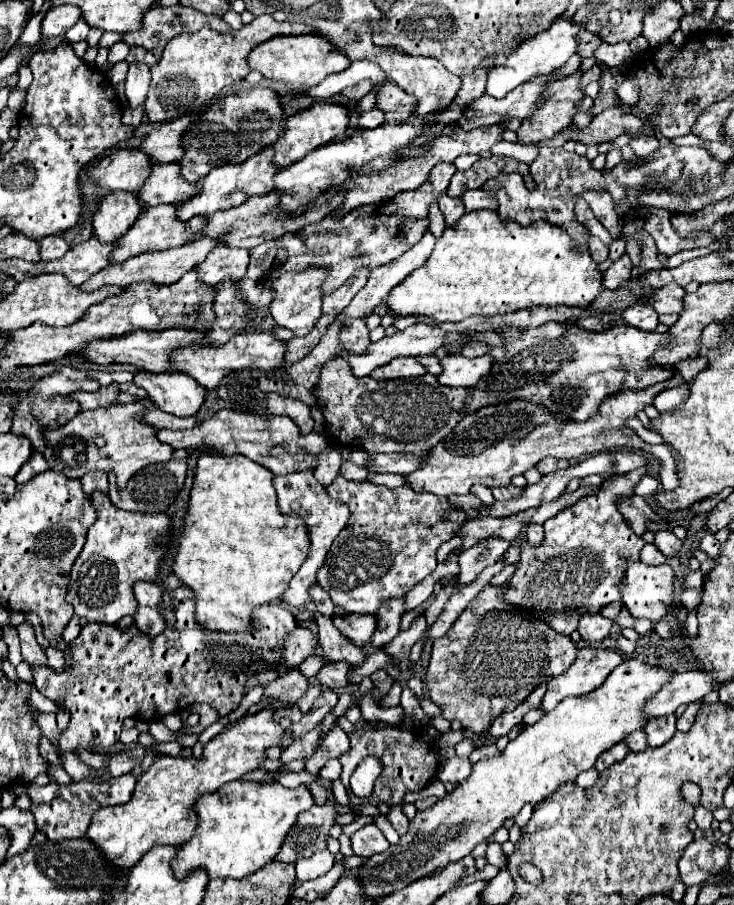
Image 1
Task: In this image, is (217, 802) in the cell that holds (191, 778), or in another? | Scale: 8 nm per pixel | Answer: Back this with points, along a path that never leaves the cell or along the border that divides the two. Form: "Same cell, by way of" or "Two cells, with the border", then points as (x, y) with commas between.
Two cells, with the border (181, 846), (193, 837), (197, 829), (197, 800), (207, 794), (216, 792), (223, 784), (241, 779)

